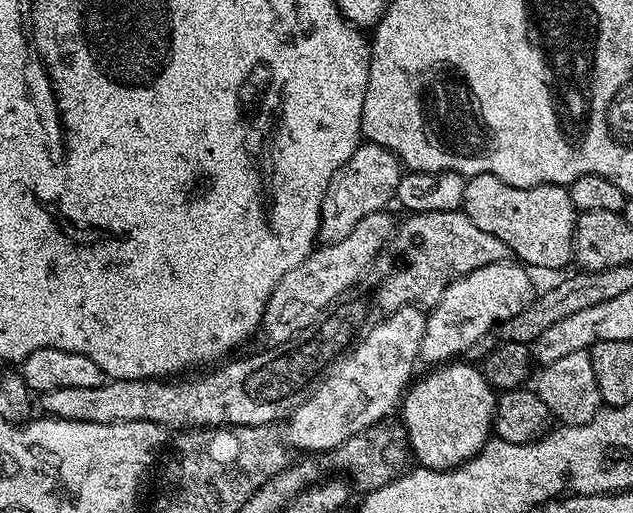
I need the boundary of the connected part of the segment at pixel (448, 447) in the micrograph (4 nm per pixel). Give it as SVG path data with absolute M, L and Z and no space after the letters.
M439 364L427 377L419 376L400 402L409 452L423 469L454 469L477 457L492 437L495 390L481 368L454 364Z

